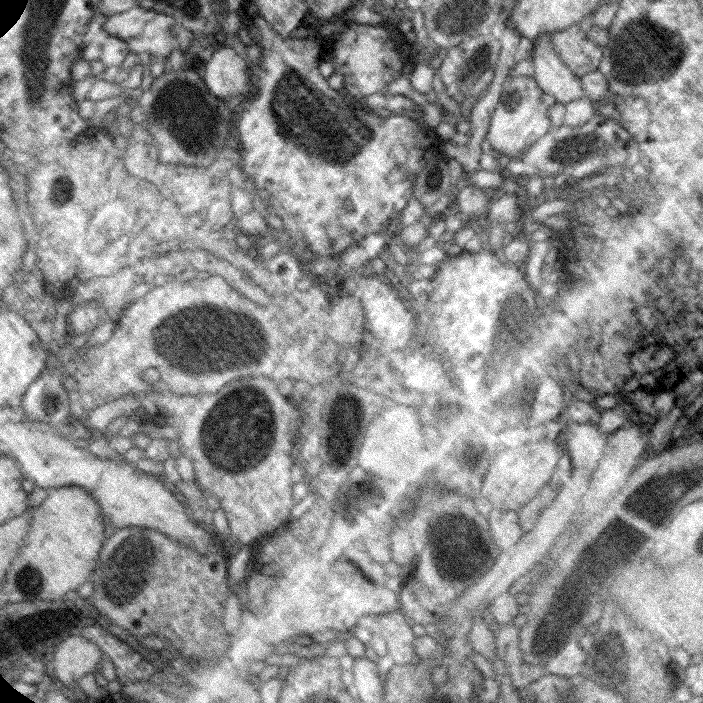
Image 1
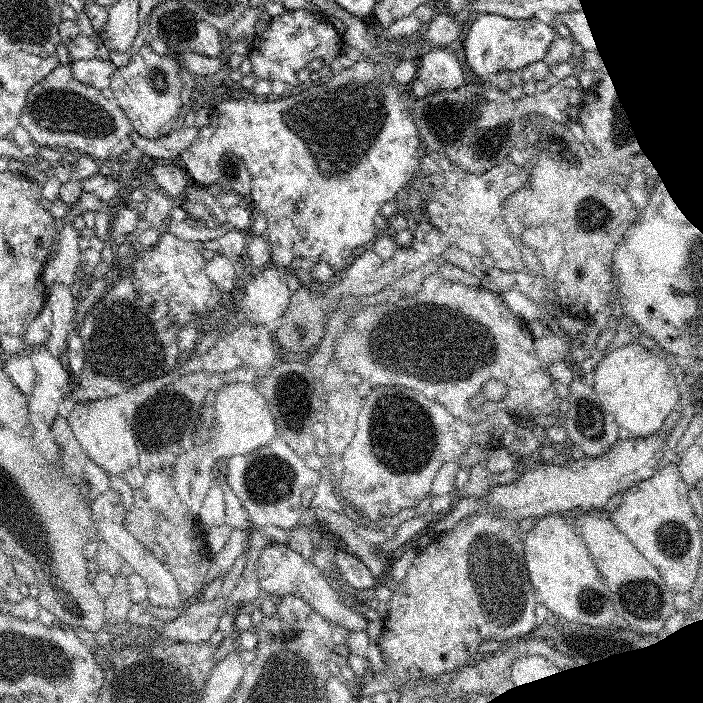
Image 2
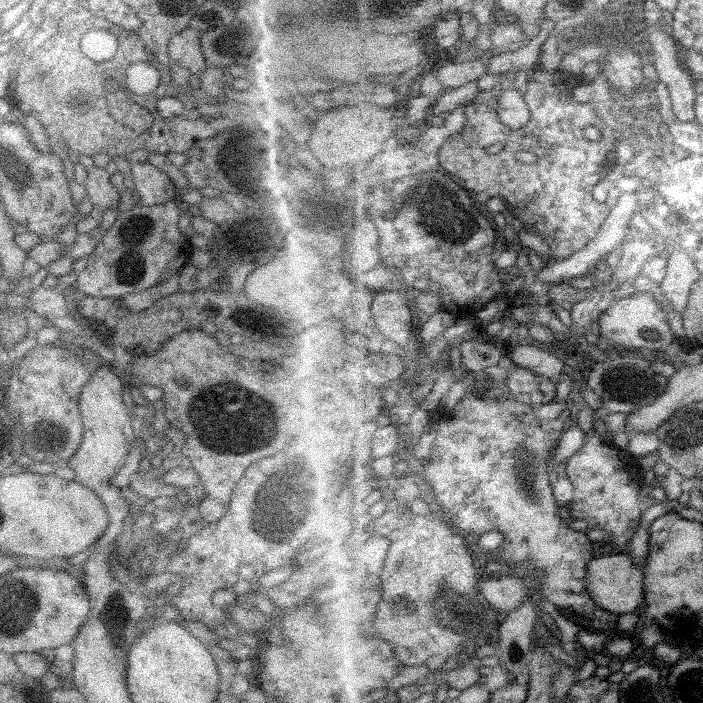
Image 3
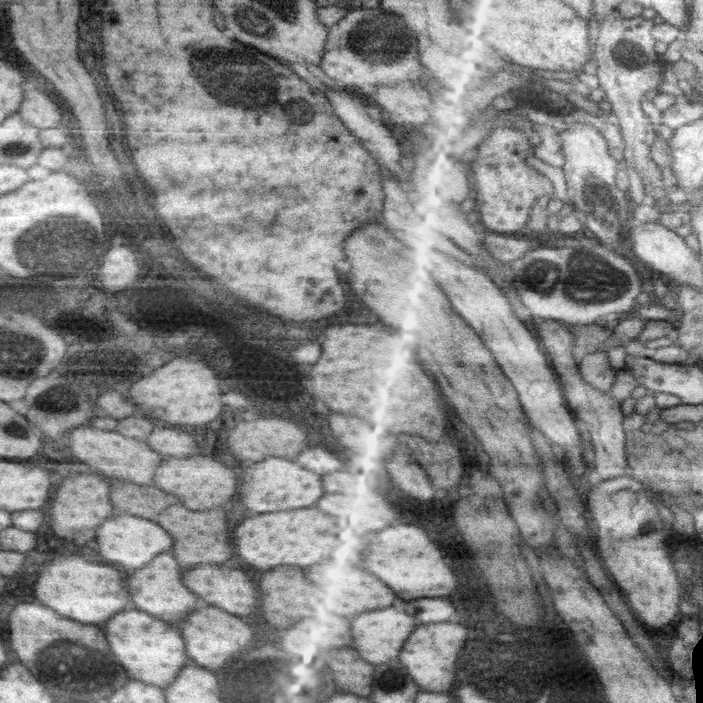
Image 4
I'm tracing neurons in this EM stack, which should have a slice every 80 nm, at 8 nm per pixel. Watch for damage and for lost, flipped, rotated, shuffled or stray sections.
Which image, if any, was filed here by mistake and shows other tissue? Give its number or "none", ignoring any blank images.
4

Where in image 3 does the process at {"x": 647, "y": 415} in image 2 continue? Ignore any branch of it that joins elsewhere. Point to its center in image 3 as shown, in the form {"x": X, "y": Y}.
{"x": 172, "y": 678}

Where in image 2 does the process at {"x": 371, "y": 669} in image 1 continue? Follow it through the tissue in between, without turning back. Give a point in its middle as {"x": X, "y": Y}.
{"x": 227, "y": 676}

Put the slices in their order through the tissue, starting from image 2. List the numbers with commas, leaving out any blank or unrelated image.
2, 1, 3

